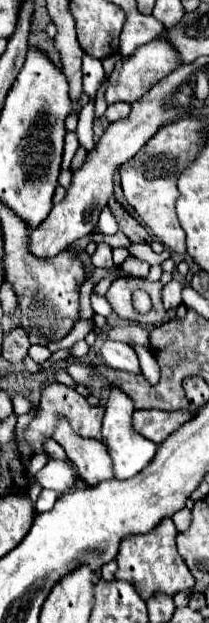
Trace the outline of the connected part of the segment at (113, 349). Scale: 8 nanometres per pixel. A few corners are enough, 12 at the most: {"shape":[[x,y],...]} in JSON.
{"shape":[[107,340],[101,356],[115,370],[141,372],[129,344]]}

